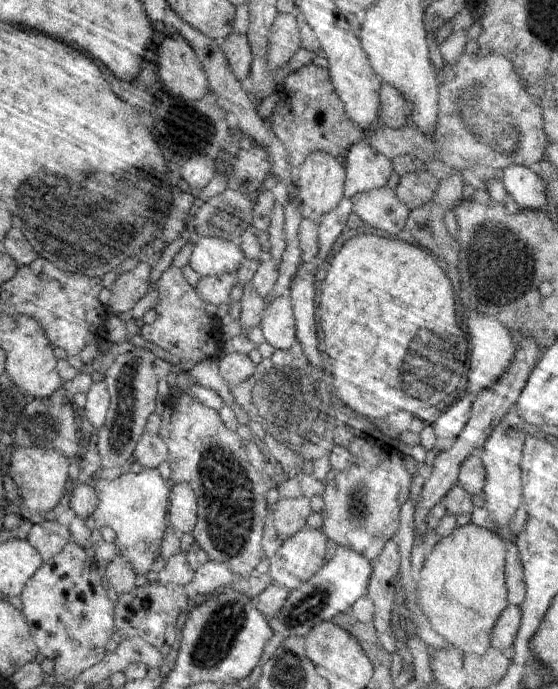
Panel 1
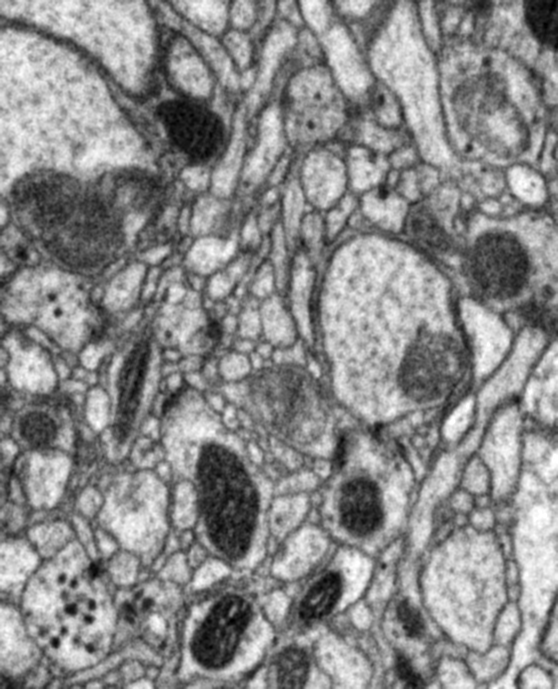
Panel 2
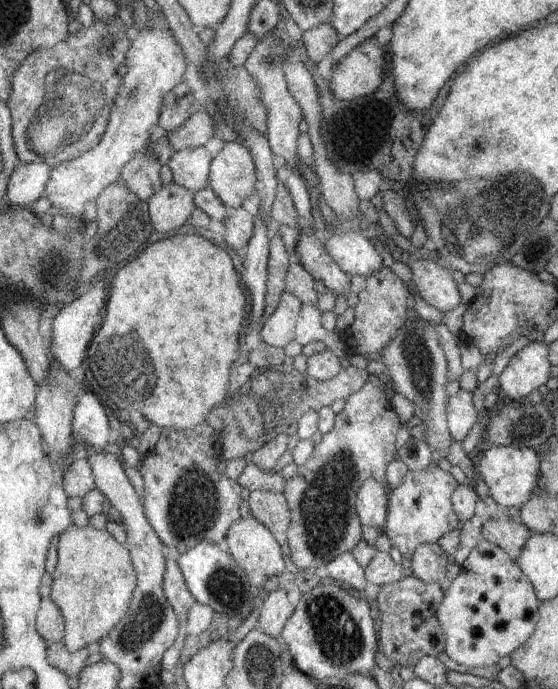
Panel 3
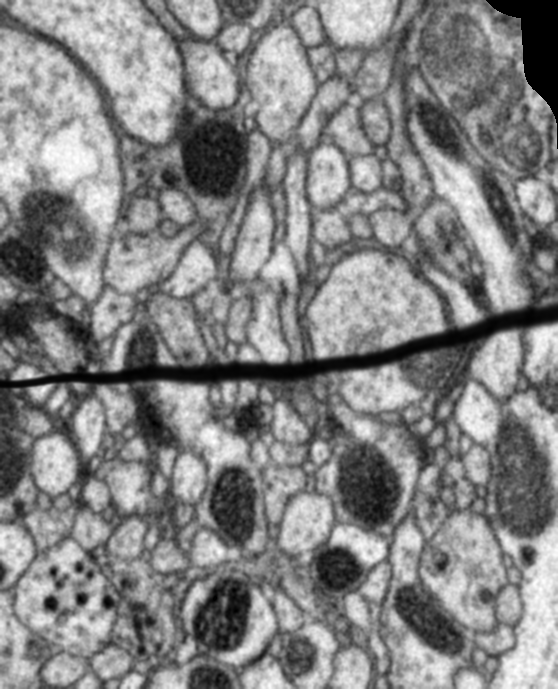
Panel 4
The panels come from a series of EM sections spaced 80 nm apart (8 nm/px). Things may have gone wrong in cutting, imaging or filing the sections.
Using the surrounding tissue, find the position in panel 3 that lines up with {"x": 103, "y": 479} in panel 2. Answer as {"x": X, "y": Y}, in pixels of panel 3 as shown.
{"x": 454, "y": 479}

